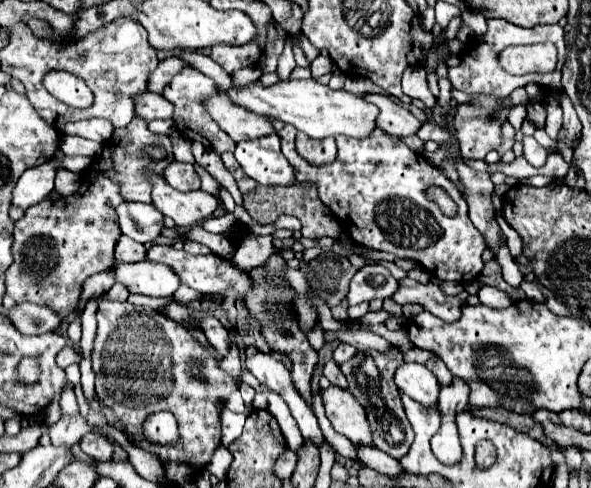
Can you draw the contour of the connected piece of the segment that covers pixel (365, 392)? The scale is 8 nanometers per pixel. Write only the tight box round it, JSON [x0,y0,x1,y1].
[340,349,414,459]

